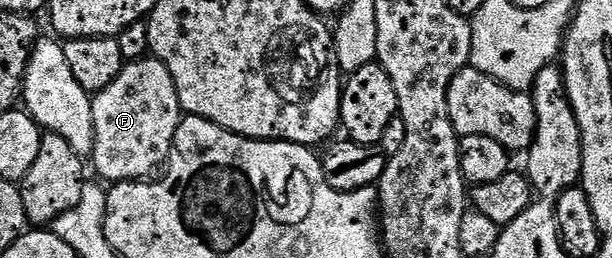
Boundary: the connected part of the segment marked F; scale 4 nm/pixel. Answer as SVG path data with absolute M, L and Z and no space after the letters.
M154 55L139 58L138 61L127 61L124 64L121 75L117 75L117 79L113 79L113 83L109 83L109 87L105 87L100 93L94 94L91 98L91 106L93 107L93 131L95 132L95 142L93 143L93 151L89 158L90 164L95 164L95 169L104 177L102 180L107 183L118 183L121 181L141 181L152 176L151 173L155 168L166 166L173 147L173 139L177 135L177 127L181 120L181 110L179 108L179 96L177 95L177 87L173 83L173 75L169 75L169 67L165 67L165 63L161 63Z

